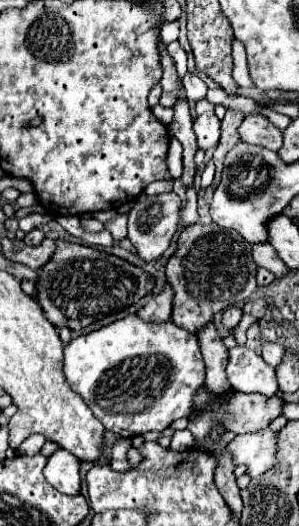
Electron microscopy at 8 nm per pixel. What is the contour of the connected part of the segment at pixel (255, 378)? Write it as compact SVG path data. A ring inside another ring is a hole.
M248 347L228 349L230 361L226 363L226 375L230 385L242 393L262 393L272 397L278 389L274 369L268 367L258 353Z

